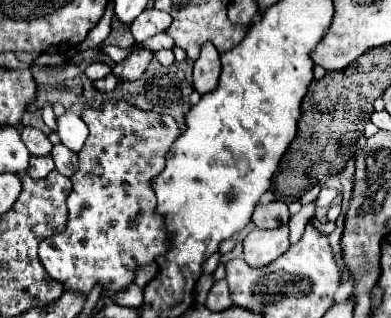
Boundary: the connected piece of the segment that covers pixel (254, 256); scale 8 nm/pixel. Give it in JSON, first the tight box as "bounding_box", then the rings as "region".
{"bounding_box":[244,226,290,268],"region":[[[278,226],[276,230],[252,230],[244,238],[244,260],[252,268],[262,268],[274,262],[290,248],[288,226]]]}

